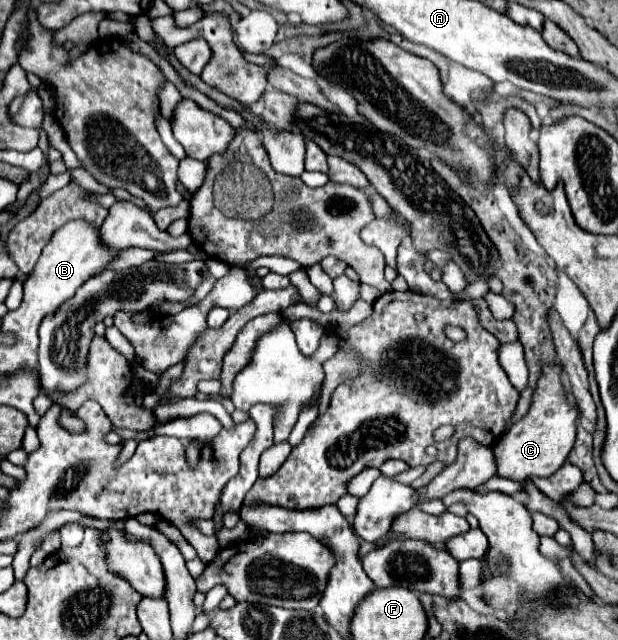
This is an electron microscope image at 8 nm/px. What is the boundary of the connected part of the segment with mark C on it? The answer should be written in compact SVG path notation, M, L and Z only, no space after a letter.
M544 367L544 373L534 391L530 411L506 431L492 447L496 459L496 475L524 483L534 477L550 477L566 461L576 439L578 409L566 399L566 391L560 383L558 367Z

